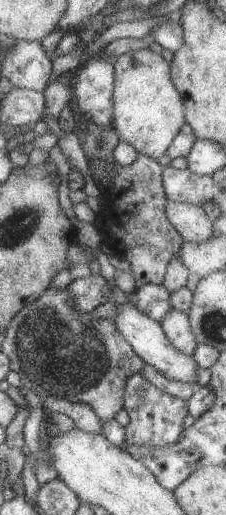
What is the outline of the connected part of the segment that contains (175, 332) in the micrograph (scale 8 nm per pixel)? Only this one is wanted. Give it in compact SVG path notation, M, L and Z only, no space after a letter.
M172 309L159 324L164 336L175 350L186 356L193 356L197 343L192 330L190 330L187 314Z

